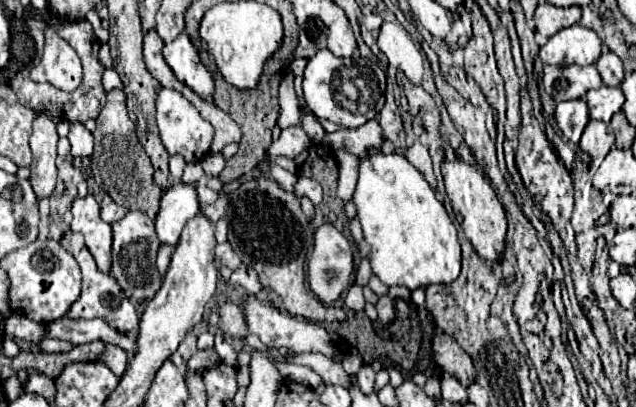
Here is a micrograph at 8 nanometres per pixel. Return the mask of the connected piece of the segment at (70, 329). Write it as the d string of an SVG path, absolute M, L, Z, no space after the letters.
M61 317L53 321L51 325L43 325L49 337L71 341L73 345L85 345L93 341L103 341L105 345L119 345L129 357L135 355L135 337L123 335L115 329L111 329L103 319L91 319L91 321L73 321L69 317Z

